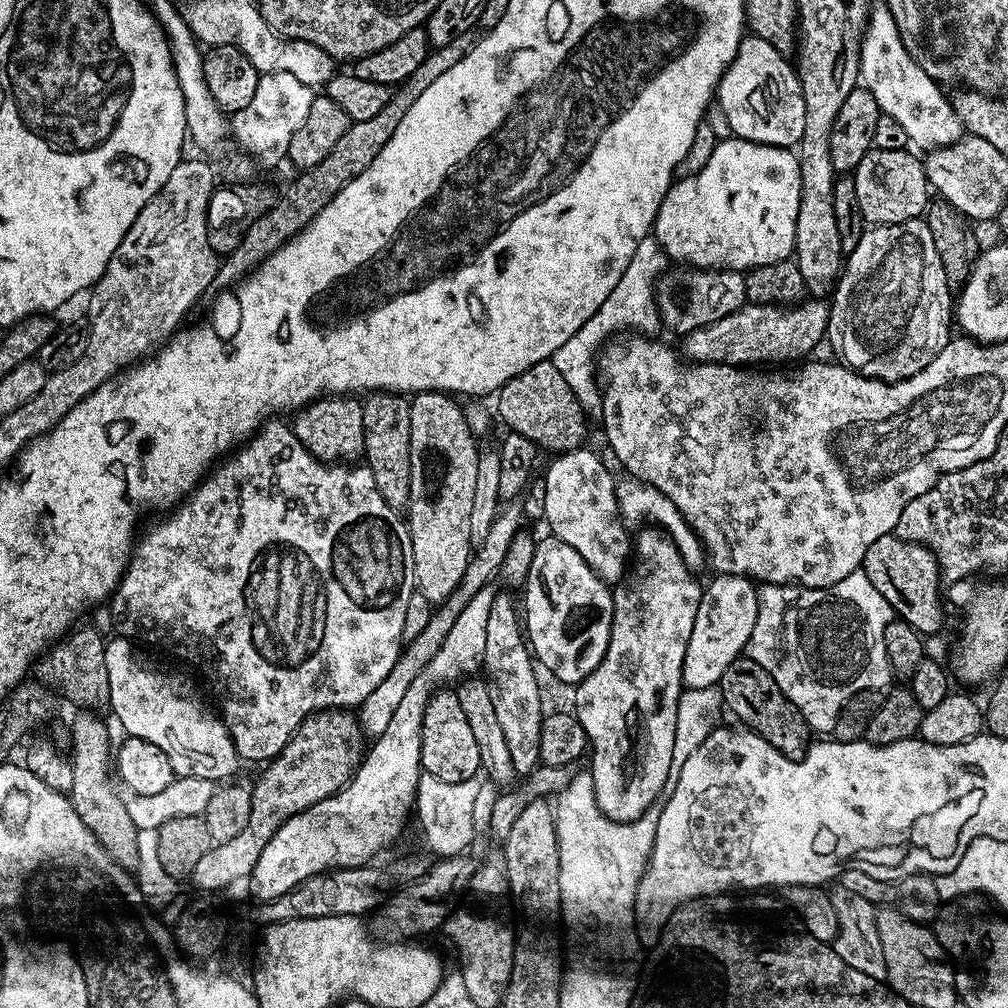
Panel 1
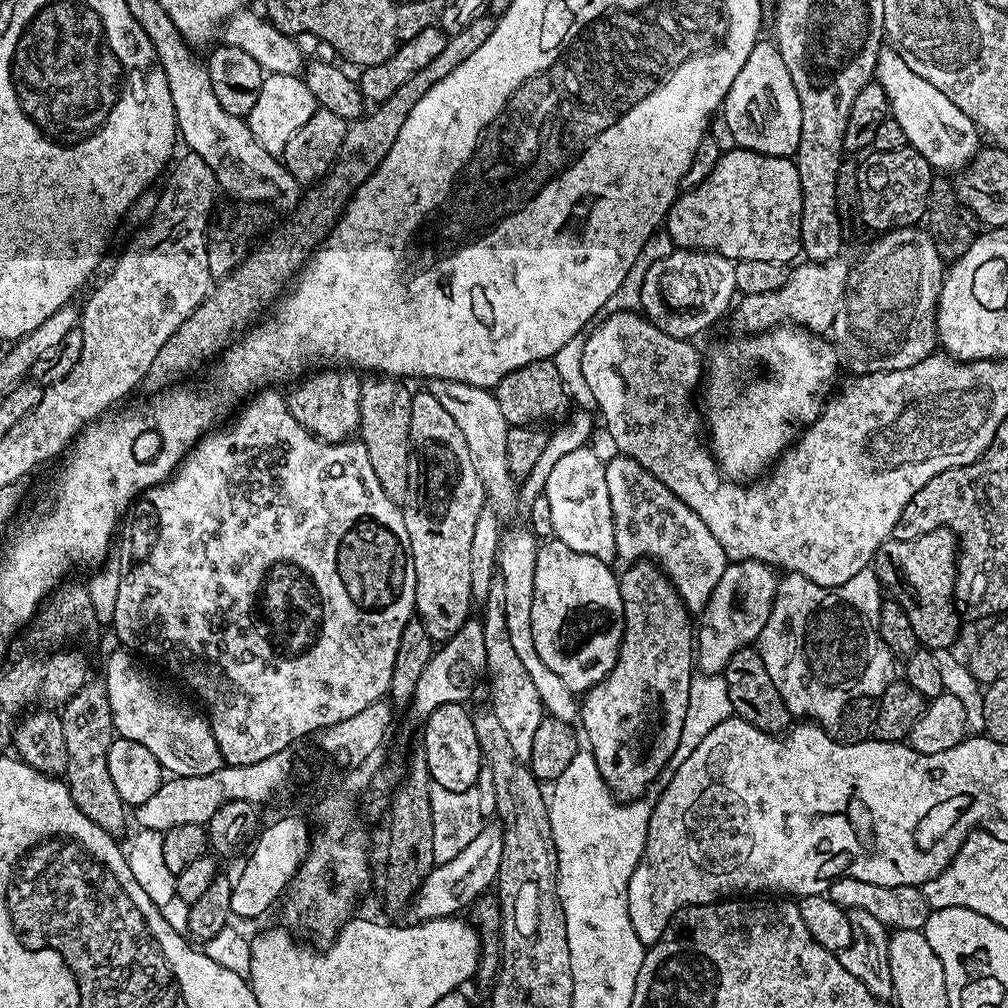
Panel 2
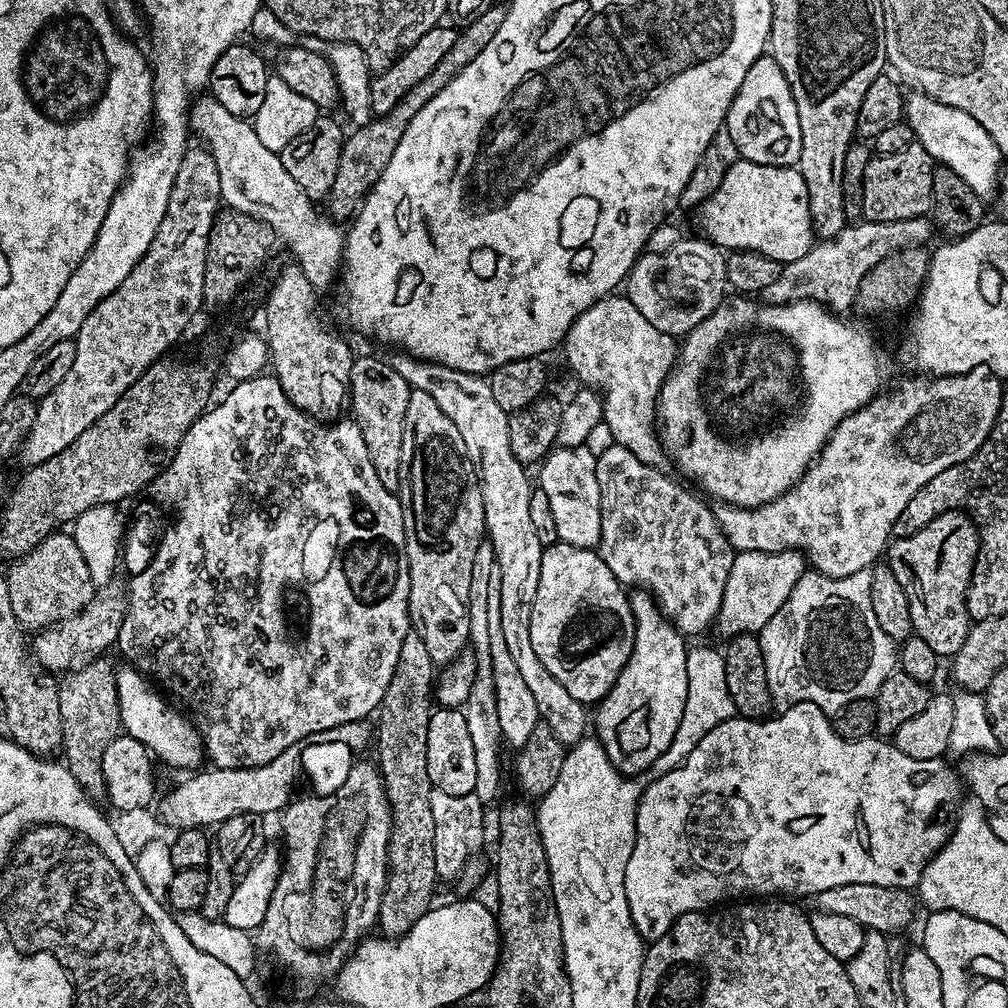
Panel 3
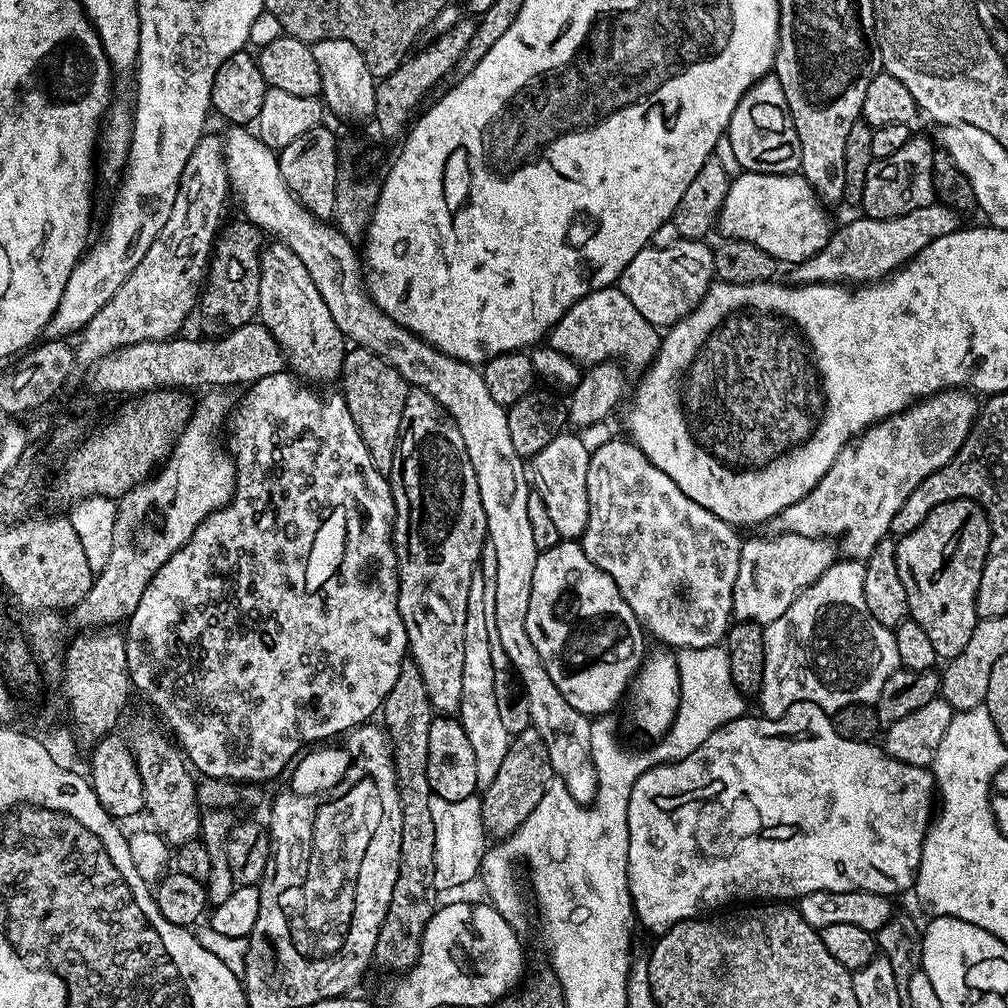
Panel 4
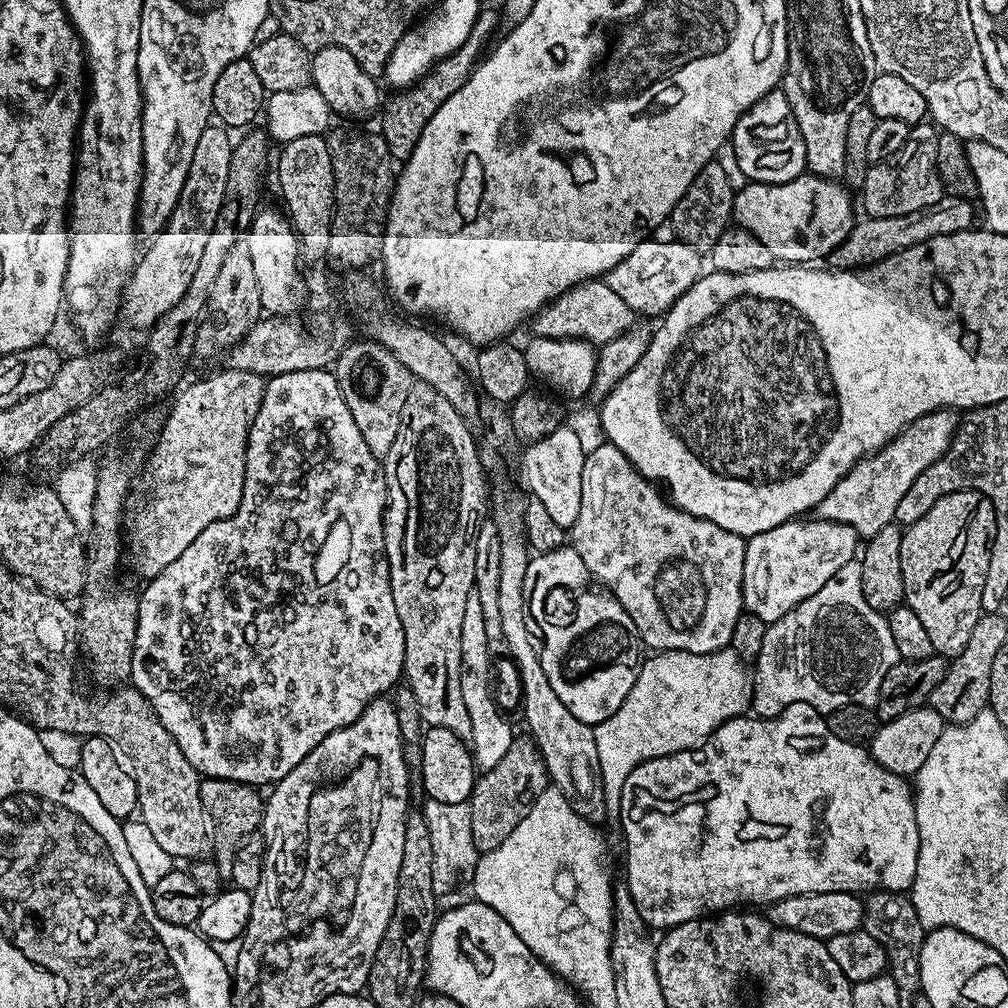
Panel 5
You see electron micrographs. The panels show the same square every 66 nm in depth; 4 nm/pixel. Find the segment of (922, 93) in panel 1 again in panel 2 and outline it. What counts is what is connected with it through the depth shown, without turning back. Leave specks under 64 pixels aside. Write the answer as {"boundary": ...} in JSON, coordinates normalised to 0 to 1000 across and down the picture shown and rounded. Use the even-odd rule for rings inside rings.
{"boundary":[[[884,46],[874,47],[867,79],[875,85],[875,89],[879,89],[884,118],[895,125],[903,146],[915,153],[926,168],[956,167],[967,159],[974,147],[974,135],[968,122],[954,113],[954,109],[950,109],[950,105],[946,105],[946,101],[942,101],[942,97],[938,97],[931,85],[923,85],[919,77],[911,77],[911,73],[907,73],[907,69],[895,62]]]}

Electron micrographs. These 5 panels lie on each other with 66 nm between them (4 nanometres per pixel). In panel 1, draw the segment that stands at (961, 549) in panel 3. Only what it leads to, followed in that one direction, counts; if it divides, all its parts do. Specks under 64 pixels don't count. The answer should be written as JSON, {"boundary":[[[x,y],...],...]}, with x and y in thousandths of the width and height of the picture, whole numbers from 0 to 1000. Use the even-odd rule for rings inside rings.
{"boundary":[[[888,530],[876,532],[859,546],[855,566],[859,573],[863,573],[867,585],[871,585],[887,600],[888,610],[907,621],[909,627],[922,629],[936,621],[938,596],[935,594],[933,562],[929,558],[929,551],[919,542]]]}

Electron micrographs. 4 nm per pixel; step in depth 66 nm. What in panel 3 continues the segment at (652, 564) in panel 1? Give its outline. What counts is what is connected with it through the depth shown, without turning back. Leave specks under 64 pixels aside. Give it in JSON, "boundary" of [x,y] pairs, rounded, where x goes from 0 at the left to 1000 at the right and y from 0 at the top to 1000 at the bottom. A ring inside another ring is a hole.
{"boundary":[[[628,586],[623,596],[631,614],[629,645],[609,681],[590,699],[589,729],[617,769],[633,770],[646,763],[653,748],[661,745],[669,736],[669,728],[673,728],[681,704],[684,640],[679,628],[660,611],[646,587]]]}

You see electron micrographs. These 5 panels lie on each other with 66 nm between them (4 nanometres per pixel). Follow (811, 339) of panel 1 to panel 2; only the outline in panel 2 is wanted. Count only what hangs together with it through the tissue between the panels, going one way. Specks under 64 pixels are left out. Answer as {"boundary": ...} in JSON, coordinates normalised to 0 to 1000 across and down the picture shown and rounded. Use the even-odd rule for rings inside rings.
{"boundary":[[[832,253],[822,258],[791,261],[782,271],[780,284],[764,288],[764,292],[735,293],[729,307],[730,313],[738,324],[735,326],[739,330],[749,331],[761,329],[764,325],[786,322],[801,325],[811,331],[820,330],[839,292],[843,262],[837,257],[836,253]]]}

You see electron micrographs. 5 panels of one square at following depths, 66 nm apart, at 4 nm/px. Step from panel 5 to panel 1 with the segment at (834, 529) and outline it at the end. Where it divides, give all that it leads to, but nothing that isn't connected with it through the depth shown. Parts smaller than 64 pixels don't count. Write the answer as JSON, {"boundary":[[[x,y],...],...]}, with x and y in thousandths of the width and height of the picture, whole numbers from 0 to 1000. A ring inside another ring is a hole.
{"boundary":[[[707,570],[703,579],[697,580],[692,597],[692,609],[688,609],[688,625],[685,625],[685,637],[679,654],[679,683],[708,683],[713,680],[720,661],[728,657],[741,644],[744,629],[748,629],[748,617],[752,615],[754,589],[751,580],[741,571]]]}

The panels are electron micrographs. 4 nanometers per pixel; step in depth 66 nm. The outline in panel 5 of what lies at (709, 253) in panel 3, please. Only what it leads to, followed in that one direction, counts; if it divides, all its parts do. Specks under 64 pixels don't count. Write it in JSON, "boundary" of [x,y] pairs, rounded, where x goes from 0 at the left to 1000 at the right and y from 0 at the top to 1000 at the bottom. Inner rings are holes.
{"boundary":[[[648,236],[637,239],[609,268],[601,272],[601,280],[621,304],[625,304],[628,311],[640,310],[643,313],[654,314],[663,309],[688,280],[694,277],[696,267],[694,267],[695,251],[689,250],[685,244],[675,241],[674,238],[667,240],[653,240]]]}

